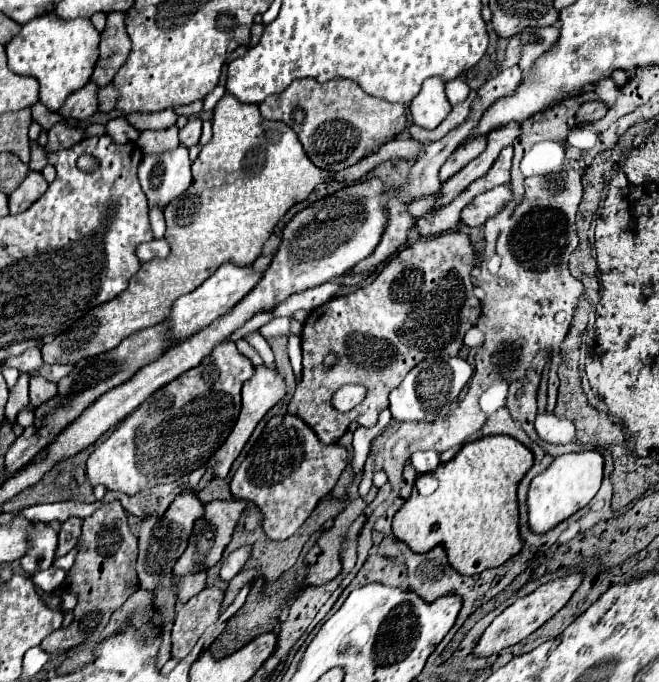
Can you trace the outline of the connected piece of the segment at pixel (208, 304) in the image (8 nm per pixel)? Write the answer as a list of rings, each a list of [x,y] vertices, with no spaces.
[[[224,263],[212,277],[208,277],[198,289],[192,293],[182,295],[174,305],[172,313],[166,319],[170,323],[170,333],[174,333],[174,339],[184,339],[194,333],[198,333],[202,327],[208,327],[218,317],[232,311],[262,279],[264,271],[254,271],[252,267],[240,267],[234,263]]]

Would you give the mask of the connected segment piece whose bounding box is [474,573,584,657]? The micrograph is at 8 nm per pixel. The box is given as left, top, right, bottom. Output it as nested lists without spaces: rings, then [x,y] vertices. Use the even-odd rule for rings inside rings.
[[[572,573],[572,575],[566,575],[566,577],[560,577],[556,581],[548,581],[544,585],[540,585],[536,591],[532,591],[530,595],[526,597],[520,597],[516,599],[508,609],[504,609],[492,623],[490,627],[484,631],[480,643],[476,645],[474,653],[478,657],[488,657],[492,653],[498,653],[506,647],[512,647],[516,645],[518,641],[522,641],[524,637],[528,637],[530,633],[534,633],[538,627],[542,627],[548,619],[552,619],[568,601],[570,597],[574,595],[574,591],[580,587],[584,579],[584,573]]]

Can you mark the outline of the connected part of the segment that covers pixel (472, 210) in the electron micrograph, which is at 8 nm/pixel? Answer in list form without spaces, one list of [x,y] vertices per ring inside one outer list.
[[[502,185],[502,187],[494,187],[482,195],[476,195],[474,201],[462,209],[460,219],[464,225],[468,227],[480,227],[484,225],[492,215],[496,215],[498,211],[502,211],[502,207],[512,199],[512,191],[510,185]]]

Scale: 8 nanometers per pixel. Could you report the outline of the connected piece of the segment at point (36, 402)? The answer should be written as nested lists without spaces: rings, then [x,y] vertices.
[[[44,377],[30,379],[30,407],[40,407],[42,403],[54,399],[56,393],[58,393],[56,383],[46,381]]]

